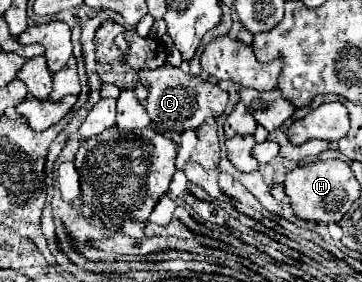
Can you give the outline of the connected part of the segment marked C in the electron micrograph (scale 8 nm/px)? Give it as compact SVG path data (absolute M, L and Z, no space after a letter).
M167 63L153 71L139 71L139 81L143 83L143 87L149 89L149 97L145 101L147 115L151 117L155 127L161 131L181 133L187 129L195 129L205 121L217 119L229 101L229 95L225 91L221 91L217 83L203 81L203 79L199 79L191 73L185 73L181 69L175 69Z

